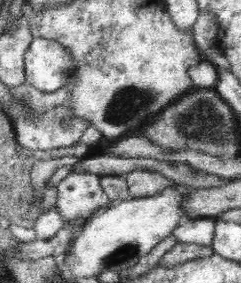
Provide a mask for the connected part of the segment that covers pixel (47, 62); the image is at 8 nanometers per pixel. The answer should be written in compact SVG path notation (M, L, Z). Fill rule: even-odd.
M34 38L25 58L26 82L42 92L54 92L68 84L71 56L54 40Z

